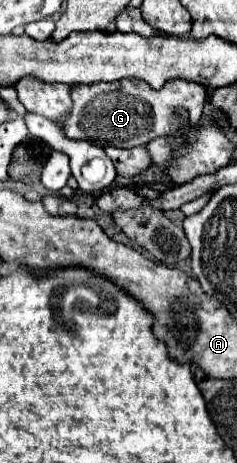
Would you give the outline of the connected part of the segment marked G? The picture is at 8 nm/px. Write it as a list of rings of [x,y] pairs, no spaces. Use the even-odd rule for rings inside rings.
[[[120,79],[112,83],[74,85],[70,87],[70,97],[72,111],[60,123],[60,129],[68,139],[84,139],[90,143],[100,143],[100,147],[140,147],[178,129],[174,107],[184,107],[190,121],[198,123],[204,109],[206,89],[198,83],[182,79],[172,79],[162,89],[152,89],[140,79]]]

